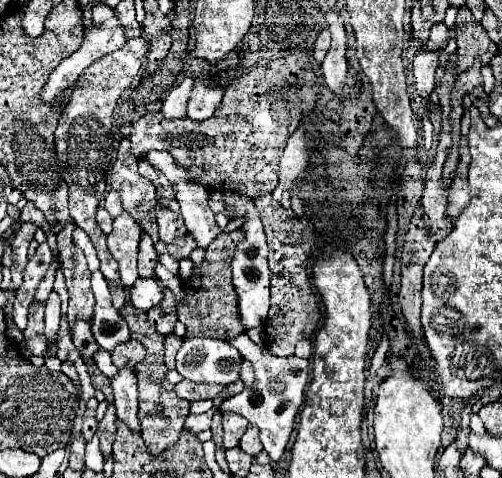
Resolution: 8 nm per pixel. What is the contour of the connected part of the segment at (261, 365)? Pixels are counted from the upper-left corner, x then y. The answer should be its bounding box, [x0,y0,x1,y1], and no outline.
[221,333,309,461]

